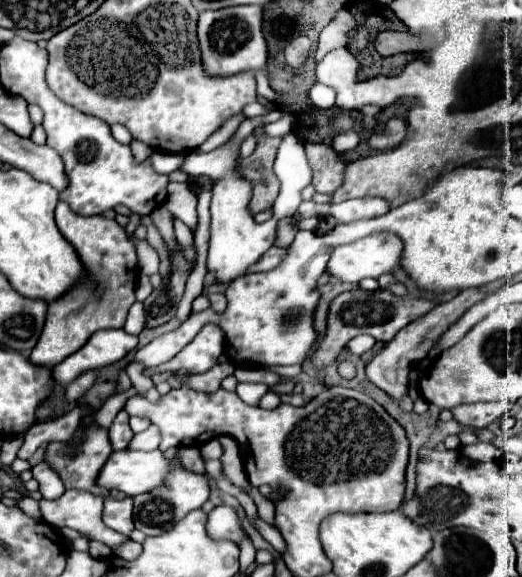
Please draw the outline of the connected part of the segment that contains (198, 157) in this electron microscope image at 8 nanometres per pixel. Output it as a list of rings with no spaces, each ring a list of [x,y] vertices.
[[[247,118],[227,144],[215,148],[213,152],[207,152],[207,154],[189,152],[180,168],[188,175],[207,176],[213,182],[211,242],[209,242],[207,268],[215,272],[217,282],[229,282],[229,280],[243,276],[247,272],[247,268],[251,264],[255,264],[275,244],[277,222],[265,222],[265,226],[261,226],[253,220],[253,214],[249,210],[253,186],[239,172],[239,158],[241,158],[239,146],[253,132],[253,126],[255,126],[255,120]]]

